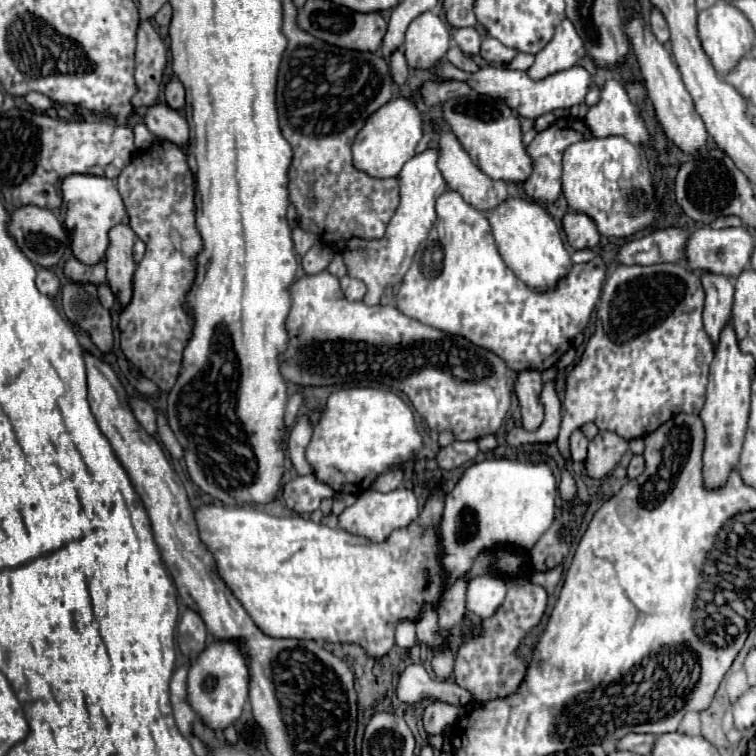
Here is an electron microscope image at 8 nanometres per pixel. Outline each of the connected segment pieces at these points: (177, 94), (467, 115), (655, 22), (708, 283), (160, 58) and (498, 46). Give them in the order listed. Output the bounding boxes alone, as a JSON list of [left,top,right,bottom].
[[165,79,185,109],[441,93,531,181],[649,9,669,43],[703,275,733,345],[133,21,167,107],[481,37,519,65]]

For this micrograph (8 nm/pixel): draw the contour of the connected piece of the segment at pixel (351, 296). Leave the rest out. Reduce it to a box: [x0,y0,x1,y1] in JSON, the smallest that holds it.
[339,275,367,301]

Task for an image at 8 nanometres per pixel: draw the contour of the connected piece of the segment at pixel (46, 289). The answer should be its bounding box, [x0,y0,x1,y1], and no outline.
[37,269,61,297]

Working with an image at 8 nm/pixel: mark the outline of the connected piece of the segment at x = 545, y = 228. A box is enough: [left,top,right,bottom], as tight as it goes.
[487,199,573,293]

